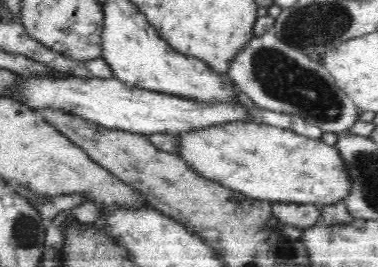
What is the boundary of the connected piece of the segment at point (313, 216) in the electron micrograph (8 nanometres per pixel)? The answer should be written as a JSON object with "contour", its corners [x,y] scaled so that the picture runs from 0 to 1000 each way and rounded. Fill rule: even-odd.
{"contour":[[[725,760],[725,816],[746,828],[741,843],[825,858],[849,824],[849,787],[831,764]]]}

